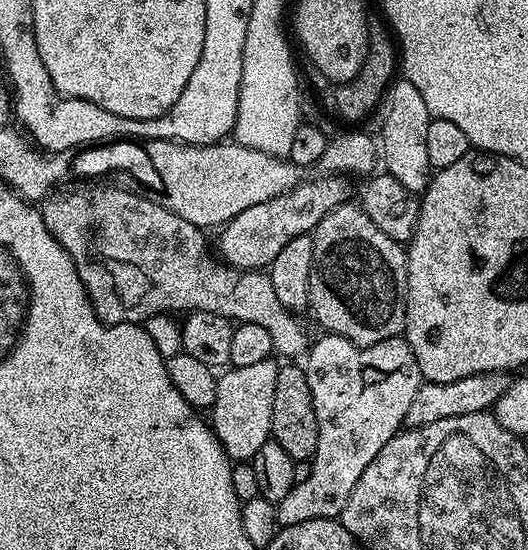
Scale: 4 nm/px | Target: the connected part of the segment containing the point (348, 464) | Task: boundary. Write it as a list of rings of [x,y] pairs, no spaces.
[[[328,333],[310,346],[303,359],[307,385],[311,385],[311,397],[315,405],[315,417],[319,421],[319,445],[312,457],[311,477],[307,481],[293,484],[291,493],[277,505],[277,521],[281,527],[303,525],[303,521],[316,519],[337,519],[355,489],[355,481],[363,477],[363,469],[375,461],[379,449],[391,441],[391,437],[402,430],[407,409],[415,401],[423,382],[423,372],[417,364],[415,353],[411,353],[404,338],[384,339],[370,347],[359,347],[349,339]]]

